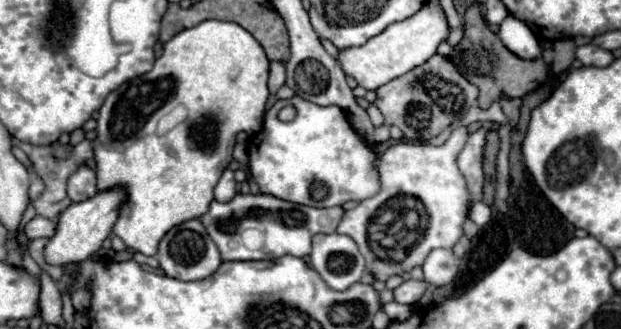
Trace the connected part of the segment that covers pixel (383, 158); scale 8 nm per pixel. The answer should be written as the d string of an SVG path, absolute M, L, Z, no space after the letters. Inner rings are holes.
M460 125L454 129L450 139L442 147L432 147L426 143L396 143L388 147L380 155L380 183L382 189L370 199L364 199L358 203L358 207L346 211L344 219L338 225L338 233L352 237L358 243L360 253L364 253L366 269L380 281L386 281L392 275L408 273L412 267L422 265L426 255L432 249L438 247L454 247L454 243L462 237L462 223L468 215L468 191L464 189L464 177L460 177L460 171L456 169L456 153L464 147L464 141L468 139L468 127ZM396 195L412 195L422 201L426 213L428 213L428 225L424 229L422 239L418 239L418 253L406 253L402 261L382 261L376 257L368 245L368 223L376 215L376 211L392 197Z

